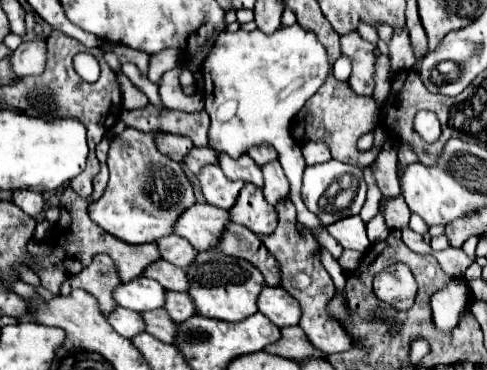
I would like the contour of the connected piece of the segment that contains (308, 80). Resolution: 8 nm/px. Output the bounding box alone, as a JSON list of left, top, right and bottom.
[202,26,330,230]

